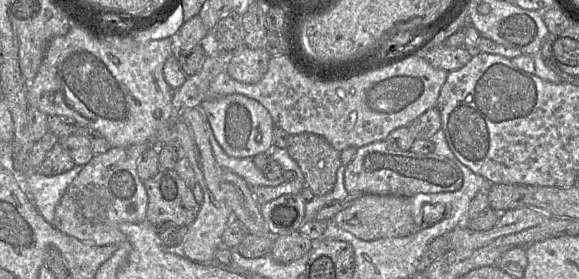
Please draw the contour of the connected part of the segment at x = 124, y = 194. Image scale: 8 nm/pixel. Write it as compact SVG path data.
M142 142L94 155L66 189L55 209L52 225L89 245L118 245L127 241L119 225L146 220L148 194L137 173L137 162L145 151L155 145L155 142Z

